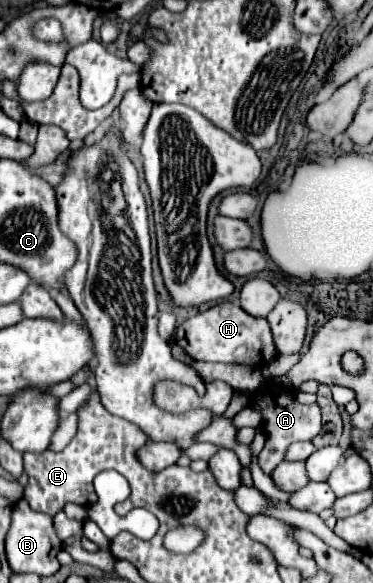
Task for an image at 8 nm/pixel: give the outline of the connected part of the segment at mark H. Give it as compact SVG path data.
M222 301L214 307L188 317L182 325L176 327L176 343L196 361L214 361L214 363L236 363L258 367L276 357L276 347L266 319L256 319L242 311L242 307Z

